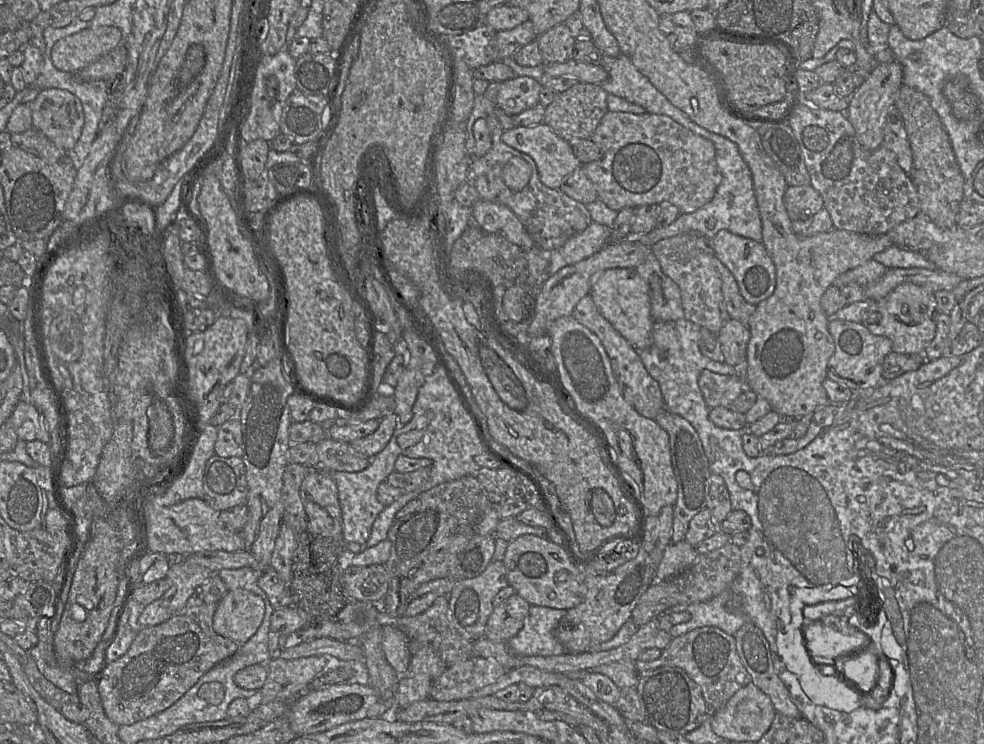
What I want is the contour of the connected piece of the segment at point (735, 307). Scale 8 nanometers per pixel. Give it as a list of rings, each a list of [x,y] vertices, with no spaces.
[[[716,256],[713,258],[713,264],[722,281],[722,295],[729,316],[749,328],[749,321],[756,306],[743,298],[734,276]]]

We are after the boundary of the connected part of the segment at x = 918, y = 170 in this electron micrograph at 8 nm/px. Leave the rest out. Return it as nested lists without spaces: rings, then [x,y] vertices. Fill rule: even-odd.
[[[902,84],[896,100],[912,150],[913,165],[910,177],[917,189],[920,212],[938,227],[950,229],[957,225],[957,214],[964,199],[965,177],[962,175],[949,137],[929,98]]]

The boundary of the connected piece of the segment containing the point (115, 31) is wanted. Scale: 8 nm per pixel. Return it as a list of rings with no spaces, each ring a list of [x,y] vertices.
[[[115,26],[85,28],[63,37],[52,47],[54,66],[65,72],[79,72],[117,47],[122,32]]]

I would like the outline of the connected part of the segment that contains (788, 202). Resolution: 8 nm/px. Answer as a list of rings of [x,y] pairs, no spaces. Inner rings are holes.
[[[788,185],[784,193],[784,205],[791,221],[805,220],[824,207],[822,196],[809,185]]]

